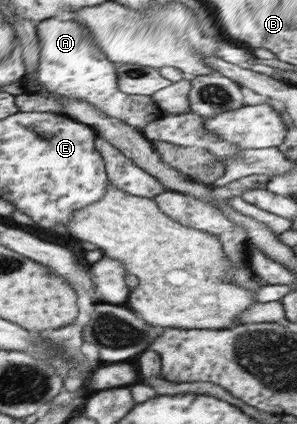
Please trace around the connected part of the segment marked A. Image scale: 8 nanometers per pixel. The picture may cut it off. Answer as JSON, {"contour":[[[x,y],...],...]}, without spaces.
{"contour":[[[51,17],[36,23],[35,30],[39,61],[32,78],[39,88],[53,95],[61,95],[61,98],[87,102],[102,114],[121,120],[136,130],[141,130],[149,121],[163,116],[150,97],[123,94],[124,91],[117,90],[119,82],[115,80],[115,66],[100,47],[93,43],[87,28],[83,28],[79,22],[65,17]]]}

